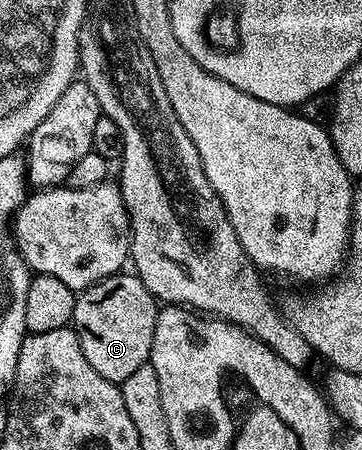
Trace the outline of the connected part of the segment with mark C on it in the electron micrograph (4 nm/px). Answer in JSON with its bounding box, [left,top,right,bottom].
[73,274,159,384]

